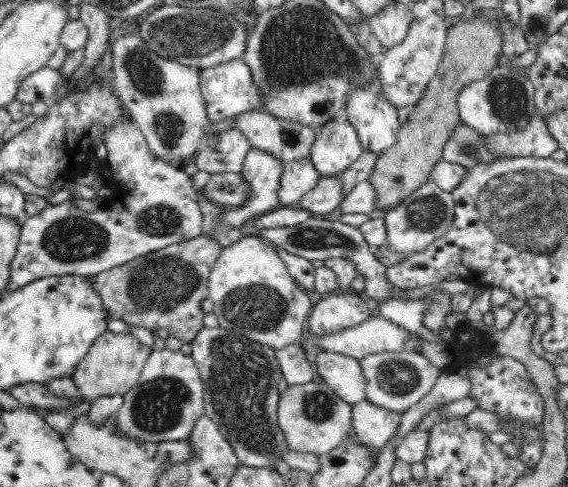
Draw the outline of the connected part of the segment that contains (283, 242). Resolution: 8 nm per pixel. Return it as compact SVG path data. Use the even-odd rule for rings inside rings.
M313 216L306 222L297 226L285 226L286 228L267 228L256 232L257 236L265 240L267 244L279 245L285 251L307 260L327 260L328 258L345 257L351 259L357 265L357 276L362 275L366 279L365 291L378 300L393 300L391 289L397 290L387 280L385 267L374 256L373 248L365 241L361 230L341 221L331 221L324 217Z

